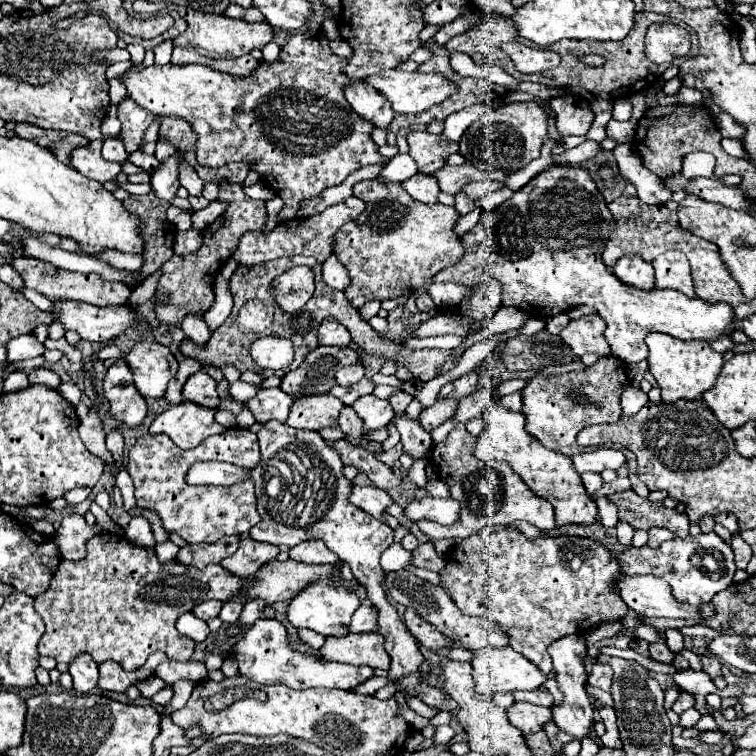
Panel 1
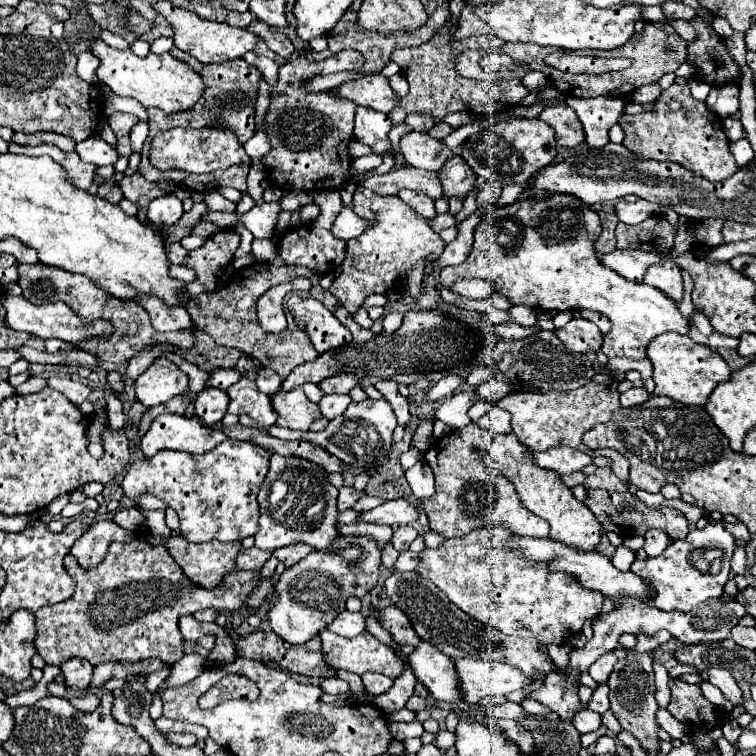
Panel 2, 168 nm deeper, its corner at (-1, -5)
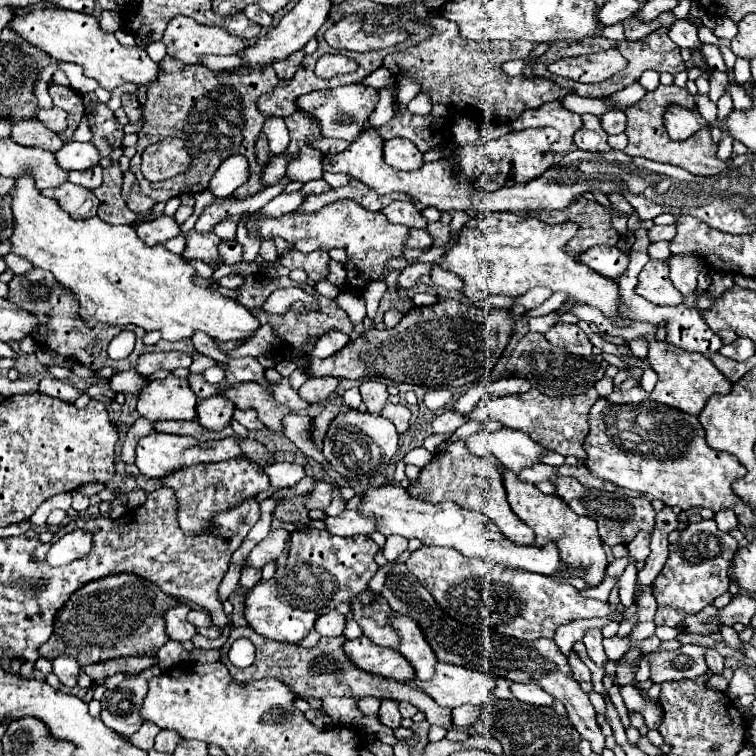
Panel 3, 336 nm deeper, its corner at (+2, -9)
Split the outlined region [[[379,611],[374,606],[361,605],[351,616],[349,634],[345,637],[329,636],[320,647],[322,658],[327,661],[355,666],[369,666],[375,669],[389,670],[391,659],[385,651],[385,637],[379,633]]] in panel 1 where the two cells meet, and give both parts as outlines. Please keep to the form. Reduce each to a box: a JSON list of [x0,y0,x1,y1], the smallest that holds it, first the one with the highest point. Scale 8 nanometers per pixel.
[[350,605,379,633],[320,633,391,670]]

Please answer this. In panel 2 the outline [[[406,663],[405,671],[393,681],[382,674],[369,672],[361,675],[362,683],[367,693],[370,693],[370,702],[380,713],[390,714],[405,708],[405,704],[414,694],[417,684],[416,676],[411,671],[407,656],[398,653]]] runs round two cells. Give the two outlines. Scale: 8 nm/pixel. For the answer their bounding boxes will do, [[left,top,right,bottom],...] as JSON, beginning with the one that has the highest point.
[[370,653,417,715],[361,672,393,698]]

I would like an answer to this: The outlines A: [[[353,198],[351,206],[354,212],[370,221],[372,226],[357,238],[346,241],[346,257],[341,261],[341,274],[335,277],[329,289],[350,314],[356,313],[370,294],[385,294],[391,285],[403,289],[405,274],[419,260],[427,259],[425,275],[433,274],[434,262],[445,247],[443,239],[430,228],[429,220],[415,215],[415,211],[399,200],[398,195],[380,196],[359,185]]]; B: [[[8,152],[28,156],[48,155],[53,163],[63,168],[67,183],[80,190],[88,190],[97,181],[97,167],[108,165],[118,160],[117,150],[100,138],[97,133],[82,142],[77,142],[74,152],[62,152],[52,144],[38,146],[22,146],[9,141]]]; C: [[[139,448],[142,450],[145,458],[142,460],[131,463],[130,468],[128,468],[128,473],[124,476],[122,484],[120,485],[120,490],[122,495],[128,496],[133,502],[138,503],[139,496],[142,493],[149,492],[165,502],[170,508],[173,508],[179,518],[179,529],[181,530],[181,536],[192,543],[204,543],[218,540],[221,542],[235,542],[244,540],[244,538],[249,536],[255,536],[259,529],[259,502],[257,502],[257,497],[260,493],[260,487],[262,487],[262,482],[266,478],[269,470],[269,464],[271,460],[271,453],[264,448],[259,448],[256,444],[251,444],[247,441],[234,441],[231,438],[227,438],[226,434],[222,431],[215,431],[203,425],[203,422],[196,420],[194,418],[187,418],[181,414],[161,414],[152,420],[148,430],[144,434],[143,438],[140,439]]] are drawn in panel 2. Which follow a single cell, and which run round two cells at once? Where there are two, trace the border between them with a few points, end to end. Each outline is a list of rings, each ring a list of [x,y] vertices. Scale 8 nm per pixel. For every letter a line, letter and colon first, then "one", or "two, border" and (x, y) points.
A: one
B: two, border (76, 151), (78, 157), (83, 162), (91, 163), (96, 167)
C: two, border (227, 438), (205, 453), (190, 454), (165, 449), (145, 458)

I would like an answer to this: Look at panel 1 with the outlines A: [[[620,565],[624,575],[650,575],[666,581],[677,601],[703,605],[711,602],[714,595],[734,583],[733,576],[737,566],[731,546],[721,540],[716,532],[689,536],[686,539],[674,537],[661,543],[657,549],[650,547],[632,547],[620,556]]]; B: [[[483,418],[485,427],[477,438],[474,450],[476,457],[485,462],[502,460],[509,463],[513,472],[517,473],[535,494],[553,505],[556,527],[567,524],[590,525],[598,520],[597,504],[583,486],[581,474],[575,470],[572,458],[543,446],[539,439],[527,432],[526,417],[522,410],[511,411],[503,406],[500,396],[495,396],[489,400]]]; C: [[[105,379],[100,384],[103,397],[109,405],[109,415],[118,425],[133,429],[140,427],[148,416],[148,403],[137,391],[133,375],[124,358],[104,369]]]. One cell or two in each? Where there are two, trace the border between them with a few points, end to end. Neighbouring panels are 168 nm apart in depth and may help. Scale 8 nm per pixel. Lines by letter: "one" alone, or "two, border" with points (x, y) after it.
A: one
B: one
C: one

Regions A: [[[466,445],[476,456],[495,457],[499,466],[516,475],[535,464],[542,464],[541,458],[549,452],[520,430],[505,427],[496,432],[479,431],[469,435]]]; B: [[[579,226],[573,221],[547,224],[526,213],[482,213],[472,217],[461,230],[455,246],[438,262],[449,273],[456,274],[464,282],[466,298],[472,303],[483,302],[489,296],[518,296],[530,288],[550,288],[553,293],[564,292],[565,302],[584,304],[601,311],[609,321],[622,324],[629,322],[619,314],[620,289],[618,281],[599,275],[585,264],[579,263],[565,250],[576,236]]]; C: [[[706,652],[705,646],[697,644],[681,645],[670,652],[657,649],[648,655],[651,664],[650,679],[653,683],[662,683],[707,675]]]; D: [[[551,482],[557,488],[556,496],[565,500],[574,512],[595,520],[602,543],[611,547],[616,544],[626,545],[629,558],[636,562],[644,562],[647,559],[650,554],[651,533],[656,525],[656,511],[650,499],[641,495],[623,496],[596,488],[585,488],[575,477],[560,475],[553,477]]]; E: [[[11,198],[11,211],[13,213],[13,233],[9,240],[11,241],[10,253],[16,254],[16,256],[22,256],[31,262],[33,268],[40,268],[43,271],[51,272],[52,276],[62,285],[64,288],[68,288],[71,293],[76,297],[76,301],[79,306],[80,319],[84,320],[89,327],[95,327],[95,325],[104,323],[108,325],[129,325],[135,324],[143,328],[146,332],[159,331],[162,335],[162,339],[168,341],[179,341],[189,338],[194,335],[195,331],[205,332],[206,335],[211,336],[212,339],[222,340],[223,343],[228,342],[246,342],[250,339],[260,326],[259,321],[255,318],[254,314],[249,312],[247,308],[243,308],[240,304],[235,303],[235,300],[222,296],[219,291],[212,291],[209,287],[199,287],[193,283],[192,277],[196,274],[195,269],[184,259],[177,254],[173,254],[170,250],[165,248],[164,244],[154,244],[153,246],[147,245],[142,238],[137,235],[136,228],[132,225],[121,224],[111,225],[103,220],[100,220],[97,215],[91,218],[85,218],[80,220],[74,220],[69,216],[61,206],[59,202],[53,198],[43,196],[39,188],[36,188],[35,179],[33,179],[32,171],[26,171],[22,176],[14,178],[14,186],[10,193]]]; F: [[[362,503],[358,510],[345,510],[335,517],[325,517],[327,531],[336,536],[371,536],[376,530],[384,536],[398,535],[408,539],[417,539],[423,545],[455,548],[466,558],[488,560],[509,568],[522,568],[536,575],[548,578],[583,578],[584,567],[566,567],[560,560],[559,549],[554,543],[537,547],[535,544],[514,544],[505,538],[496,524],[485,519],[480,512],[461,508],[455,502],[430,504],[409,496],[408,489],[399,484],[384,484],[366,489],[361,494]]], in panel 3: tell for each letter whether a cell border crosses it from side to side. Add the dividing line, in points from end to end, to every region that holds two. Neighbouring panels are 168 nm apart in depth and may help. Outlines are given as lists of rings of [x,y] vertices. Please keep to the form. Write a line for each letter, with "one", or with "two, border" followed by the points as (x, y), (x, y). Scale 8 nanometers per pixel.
A: one
B: one
C: one
D: two, border (650, 533), (643, 530), (639, 531), (625, 544)
E: one
F: two, border (358, 510), (361, 514), (370, 515), (376, 520), (376, 529)

